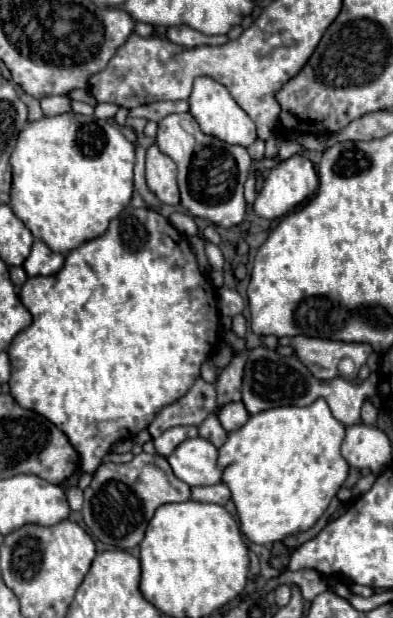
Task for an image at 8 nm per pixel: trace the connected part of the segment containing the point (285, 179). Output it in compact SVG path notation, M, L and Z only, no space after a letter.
M293 155L291 159L283 161L279 167L271 169L269 177L263 181L263 189L255 199L253 211L265 219L279 219L289 211L293 211L297 205L301 205L305 199L309 199L317 191L317 187L319 187L319 179L313 163L303 155Z

